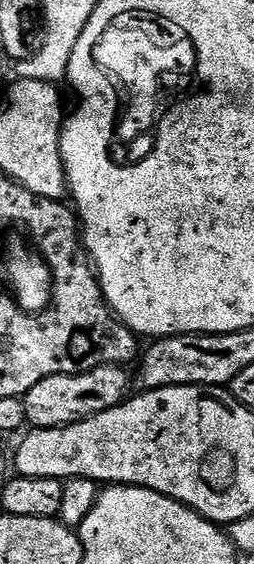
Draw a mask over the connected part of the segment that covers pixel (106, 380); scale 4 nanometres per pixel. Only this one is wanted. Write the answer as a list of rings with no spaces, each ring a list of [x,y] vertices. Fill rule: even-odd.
[[[101,365],[87,373],[52,375],[48,379],[40,379],[40,383],[36,383],[36,387],[32,387],[32,391],[28,391],[22,398],[26,425],[34,429],[62,429],[65,425],[74,425],[78,421],[115,409],[127,400],[131,392],[132,377],[126,371],[121,365]]]

